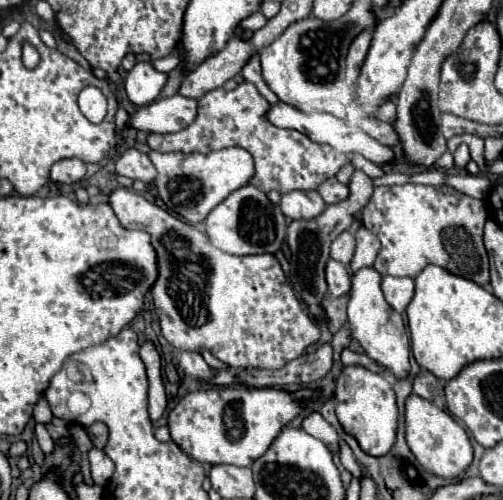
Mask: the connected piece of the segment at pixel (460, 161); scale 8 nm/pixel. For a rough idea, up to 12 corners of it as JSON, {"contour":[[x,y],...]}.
{"contour":[[460,144],[454,152],[454,164],[464,168],[470,158],[468,146]]}

